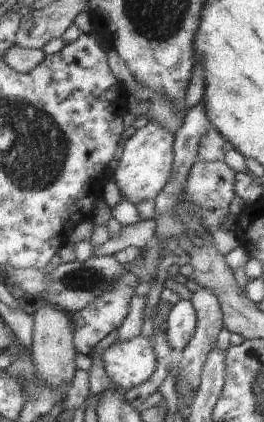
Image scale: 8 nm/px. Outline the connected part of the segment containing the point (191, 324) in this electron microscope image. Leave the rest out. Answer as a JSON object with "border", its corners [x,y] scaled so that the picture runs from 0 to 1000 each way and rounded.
{"border":[[[682,711],[655,723],[633,756],[633,806],[655,829],[701,829],[750,770],[750,749],[720,711]]]}

